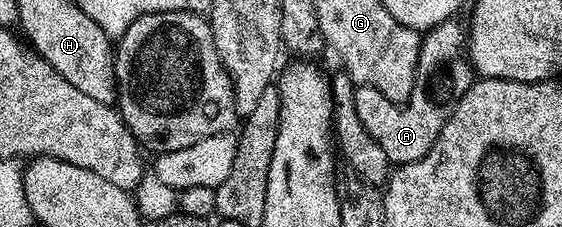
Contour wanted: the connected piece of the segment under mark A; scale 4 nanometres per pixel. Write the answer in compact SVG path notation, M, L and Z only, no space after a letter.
M450 19L428 30L424 34L417 77L413 81L413 90L408 101L398 103L387 99L387 95L379 95L375 87L356 86L353 90L355 112L363 127L367 127L367 135L383 147L387 159L394 166L415 163L415 159L423 159L427 151L439 139L439 131L443 131L443 123L451 115L451 111L463 99L463 95L475 80L475 70L469 64L466 53L467 29L460 20Z

